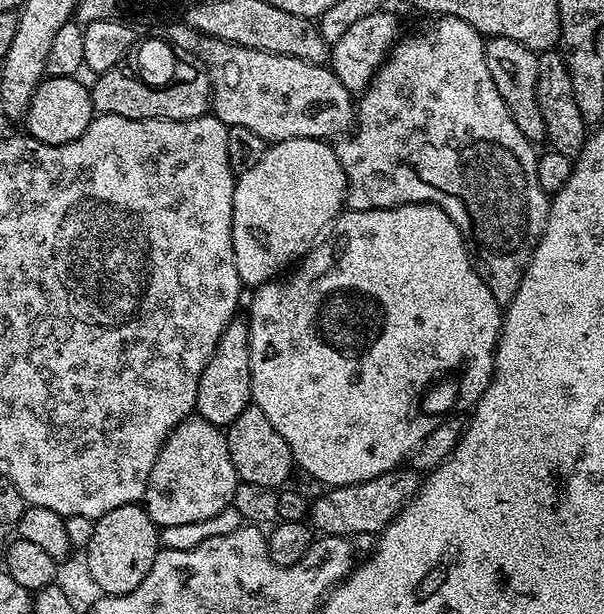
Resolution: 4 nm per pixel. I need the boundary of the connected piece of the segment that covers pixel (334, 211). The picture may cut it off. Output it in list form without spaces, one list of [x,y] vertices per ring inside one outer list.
[[[296,137],[270,144],[263,159],[240,174],[233,187],[233,250],[242,286],[266,285],[282,271],[288,270],[313,248],[344,205],[345,172],[337,158],[336,148],[328,140]]]

